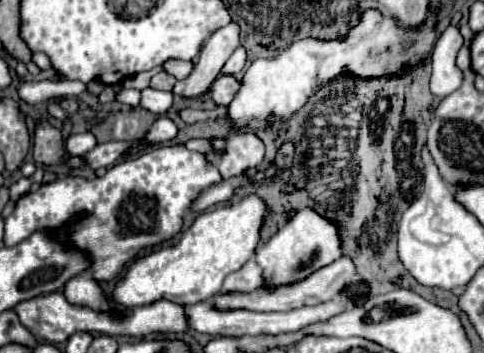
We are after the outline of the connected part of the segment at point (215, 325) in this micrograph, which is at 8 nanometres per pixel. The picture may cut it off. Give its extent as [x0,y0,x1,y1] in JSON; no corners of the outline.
[188,296,352,336]

